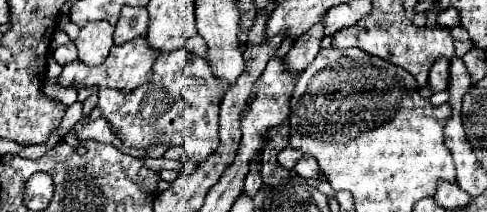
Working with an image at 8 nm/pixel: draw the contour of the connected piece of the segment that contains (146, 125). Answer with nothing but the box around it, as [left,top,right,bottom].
[98,49,224,161]

